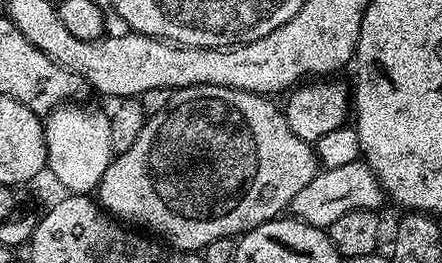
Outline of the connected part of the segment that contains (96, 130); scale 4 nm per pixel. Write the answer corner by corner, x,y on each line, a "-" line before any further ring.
80,104
57,106
44,122
44,139
48,153
47,173
56,177
68,194
91,195
97,189
114,157
110,144
110,120
105,111
91,110

